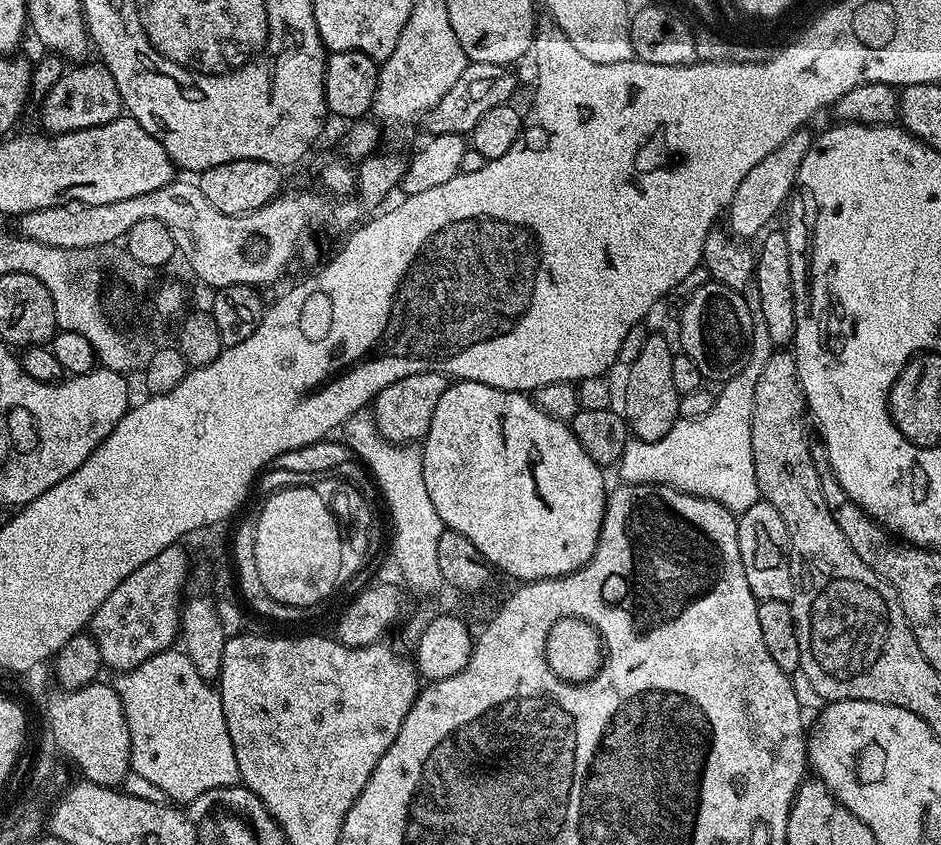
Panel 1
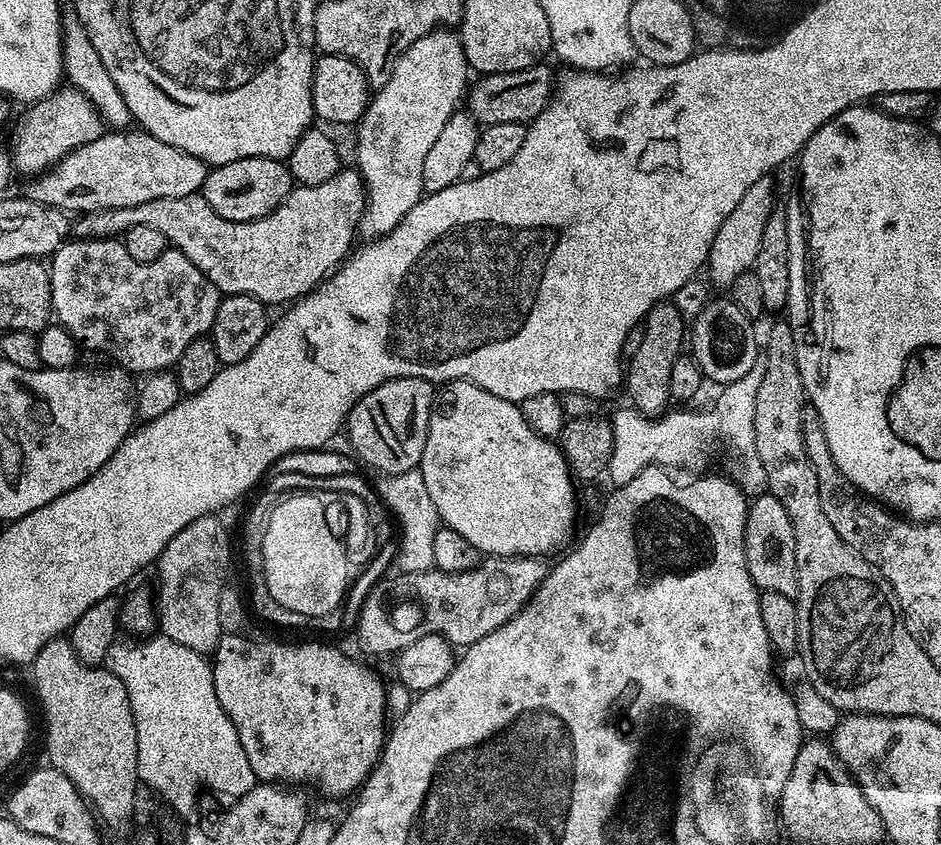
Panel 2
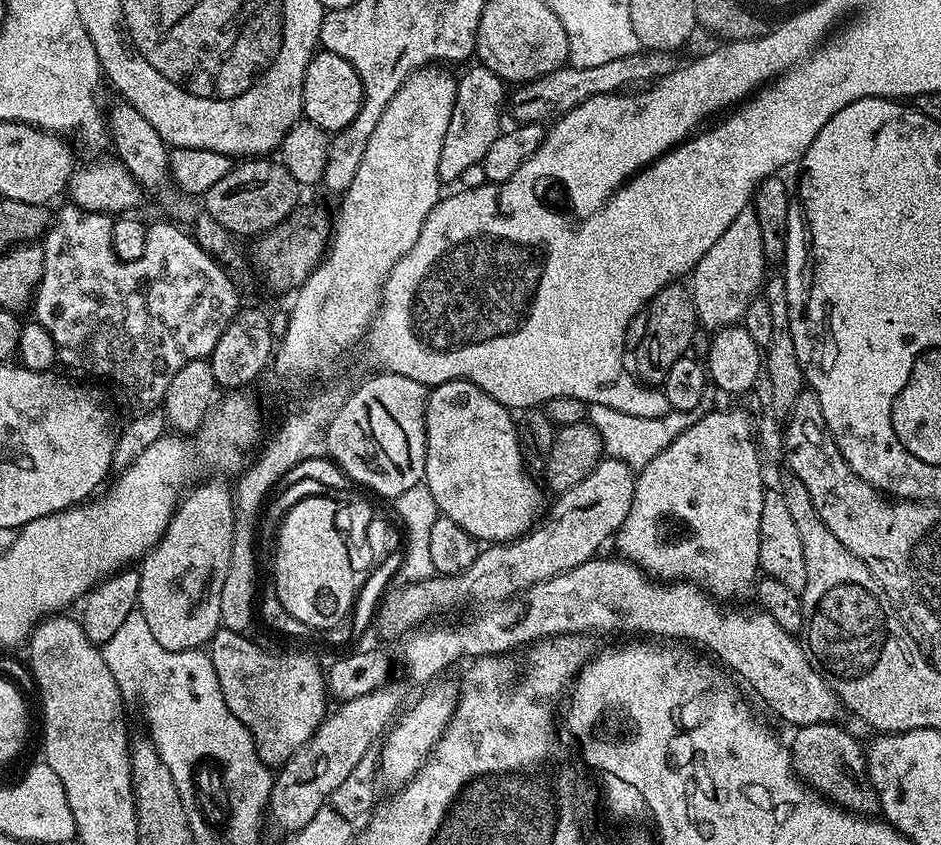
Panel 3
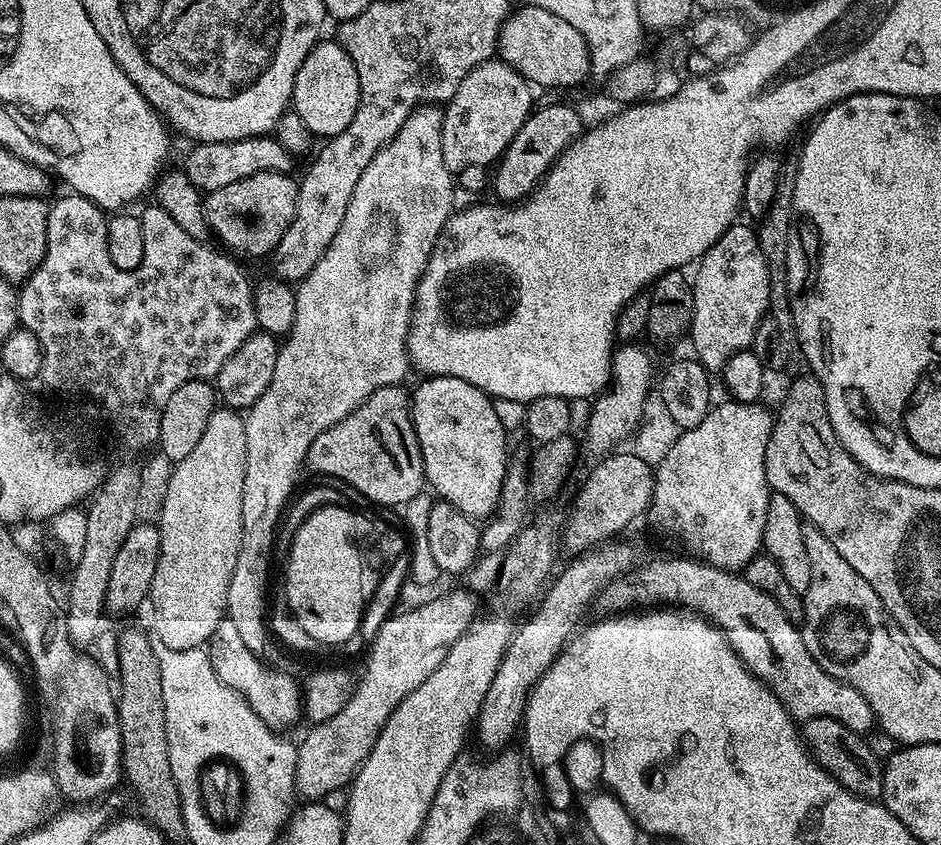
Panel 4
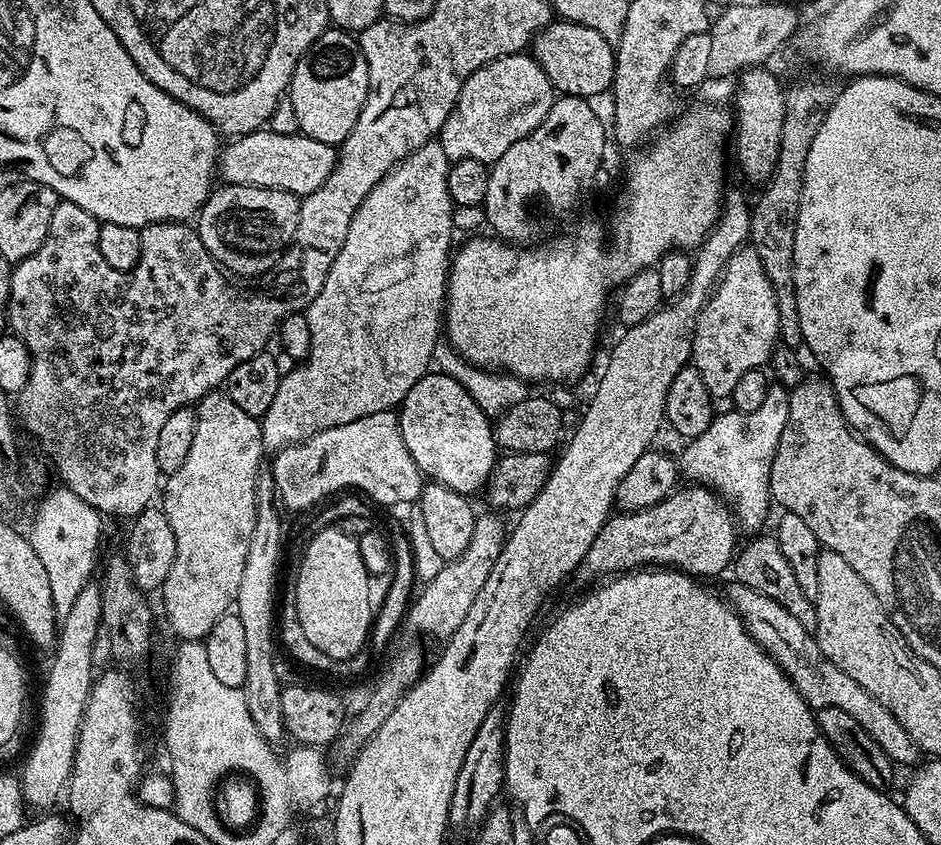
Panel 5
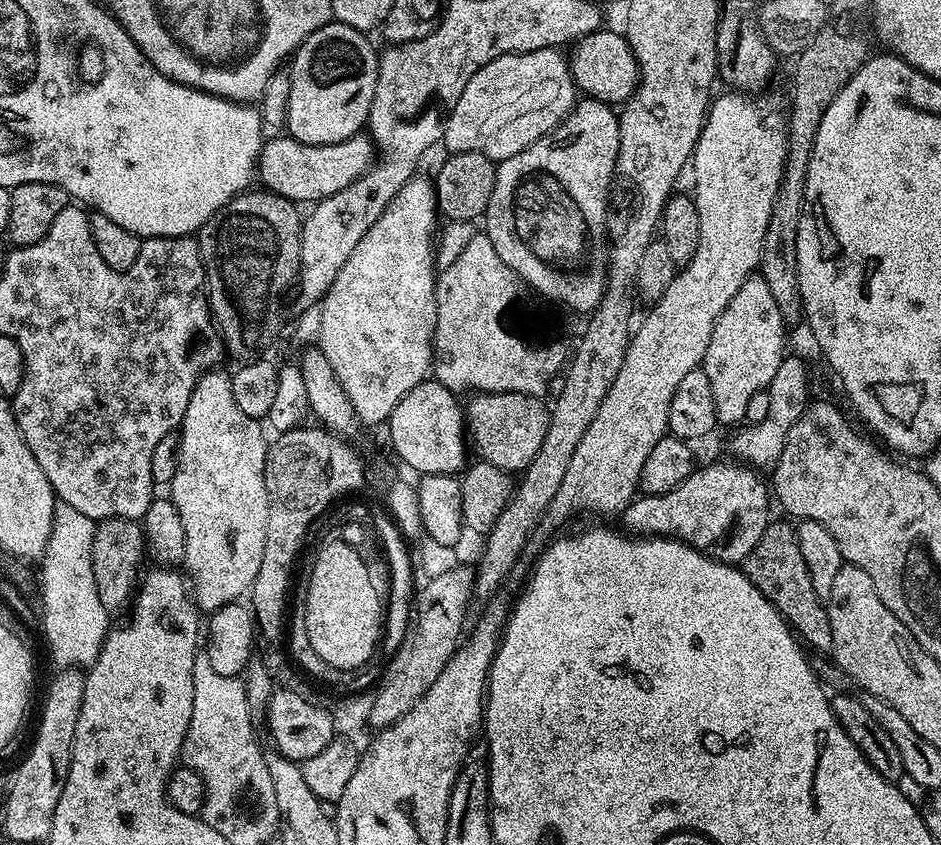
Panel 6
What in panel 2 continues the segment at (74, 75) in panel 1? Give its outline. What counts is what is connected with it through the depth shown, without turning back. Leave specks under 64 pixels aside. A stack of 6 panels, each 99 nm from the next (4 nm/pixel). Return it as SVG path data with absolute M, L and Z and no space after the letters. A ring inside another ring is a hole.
M71 86L58 88L45 100L37 100L25 112L28 113L17 122L12 132L10 153L13 169L27 178L35 178L47 172L62 157L86 146L86 142L94 142L94 138L103 136L106 131L106 125L90 98Z

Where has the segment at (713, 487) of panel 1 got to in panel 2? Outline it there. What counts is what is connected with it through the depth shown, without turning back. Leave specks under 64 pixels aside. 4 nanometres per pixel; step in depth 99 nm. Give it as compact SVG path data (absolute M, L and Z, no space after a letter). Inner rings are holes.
M757 355L750 374L742 374L738 382L723 385L720 397L712 404L712 409L705 416L696 412L675 412L669 410L655 418L643 416L631 406L620 408L610 416L614 430L614 450L610 454L607 479L613 480L613 485L619 486L630 482L644 468L651 464L661 465L669 470L676 468L700 468L708 460L712 447L719 440L725 440L732 448L744 448L736 456L736 473L734 479L739 484L745 496L755 498L765 495L768 483L766 470L762 470L762 462L758 459L754 434L754 402L758 402L758 386L762 386L762 374L766 374L766 358Z

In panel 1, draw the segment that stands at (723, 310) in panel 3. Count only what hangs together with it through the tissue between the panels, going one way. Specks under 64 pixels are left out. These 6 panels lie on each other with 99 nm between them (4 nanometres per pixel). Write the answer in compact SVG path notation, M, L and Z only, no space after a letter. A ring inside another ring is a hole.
M808 130L795 132L786 142L782 142L782 146L778 146L776 152L762 158L762 162L758 162L758 166L754 166L754 170L750 170L746 178L742 178L742 186L734 190L734 198L726 209L727 227L732 235L741 238L759 237L771 225L768 223L779 214L783 204L785 207L789 203L793 195L802 158L806 158L813 139L813 133L808 133Z

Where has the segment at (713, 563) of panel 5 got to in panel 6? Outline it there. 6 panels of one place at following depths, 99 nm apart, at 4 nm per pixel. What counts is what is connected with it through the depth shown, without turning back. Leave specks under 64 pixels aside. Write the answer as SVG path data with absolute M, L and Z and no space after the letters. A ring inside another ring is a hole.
M743 463L708 464L705 468L697 467L674 490L666 494L637 495L636 499L626 506L622 513L623 527L640 536L671 536L683 544L689 544L700 552L711 556L713 560L721 560L724 564L739 565L758 546L758 538L768 529L768 500L770 504L770 488L757 469Z

